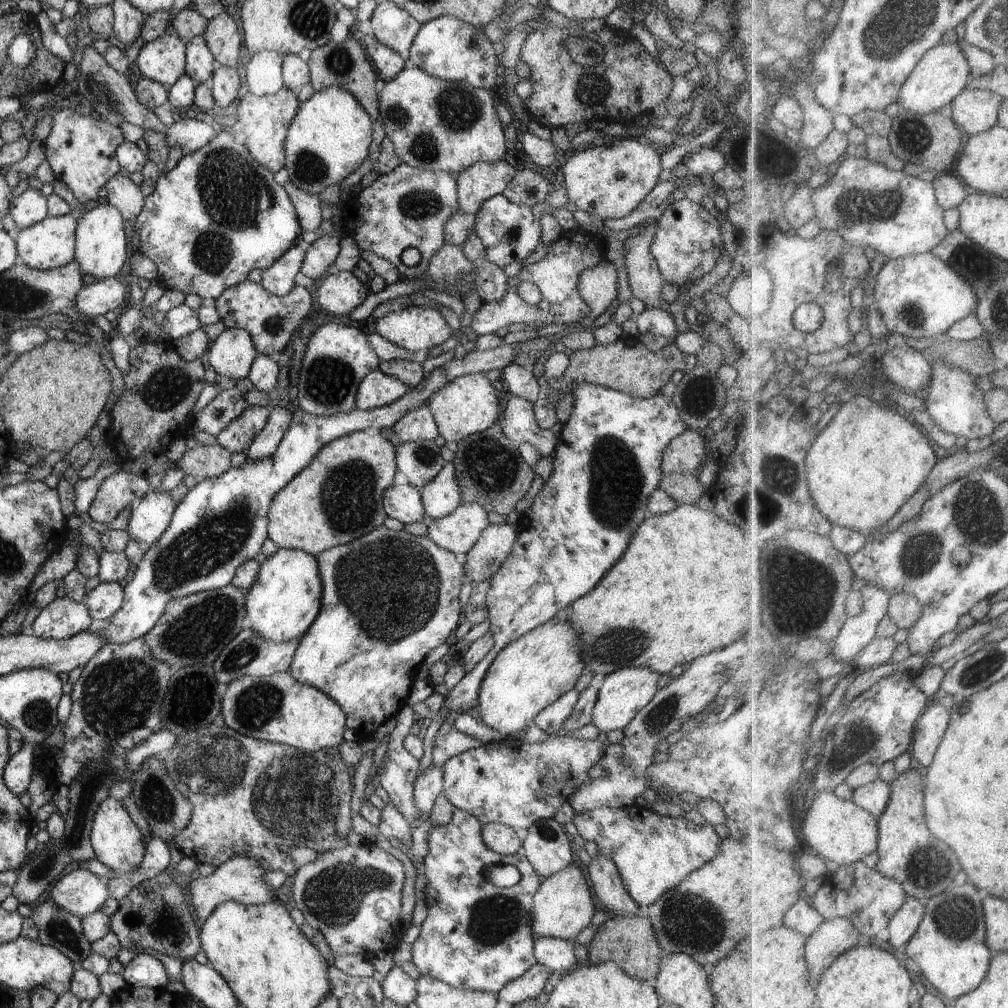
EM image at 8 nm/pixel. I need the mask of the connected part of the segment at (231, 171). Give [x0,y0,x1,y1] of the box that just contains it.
[135,128,301,299]

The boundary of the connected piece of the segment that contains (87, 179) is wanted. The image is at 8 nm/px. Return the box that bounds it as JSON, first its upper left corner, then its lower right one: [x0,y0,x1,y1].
[43,109,125,204]

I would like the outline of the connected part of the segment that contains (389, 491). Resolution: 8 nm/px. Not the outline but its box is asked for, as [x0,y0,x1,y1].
[382,485,424,524]

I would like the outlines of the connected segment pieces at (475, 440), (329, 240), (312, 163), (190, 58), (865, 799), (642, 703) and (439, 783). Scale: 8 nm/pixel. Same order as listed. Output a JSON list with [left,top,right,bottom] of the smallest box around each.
[[452,421,534,515],[300,236,340,280],[284,87,373,195],[185,36,214,84],[853,779,894,818],[591,667,659,734],[414,766,443,814]]

